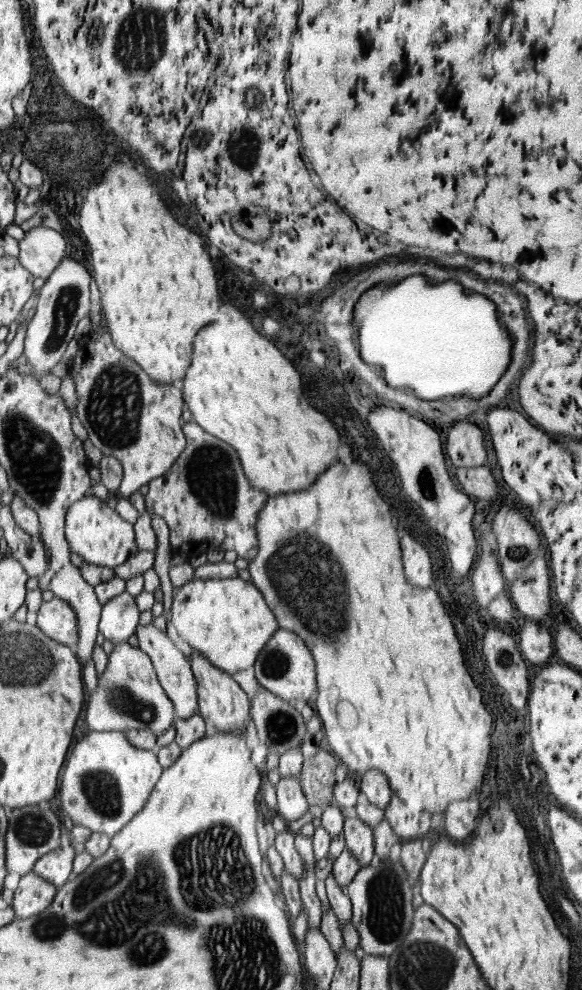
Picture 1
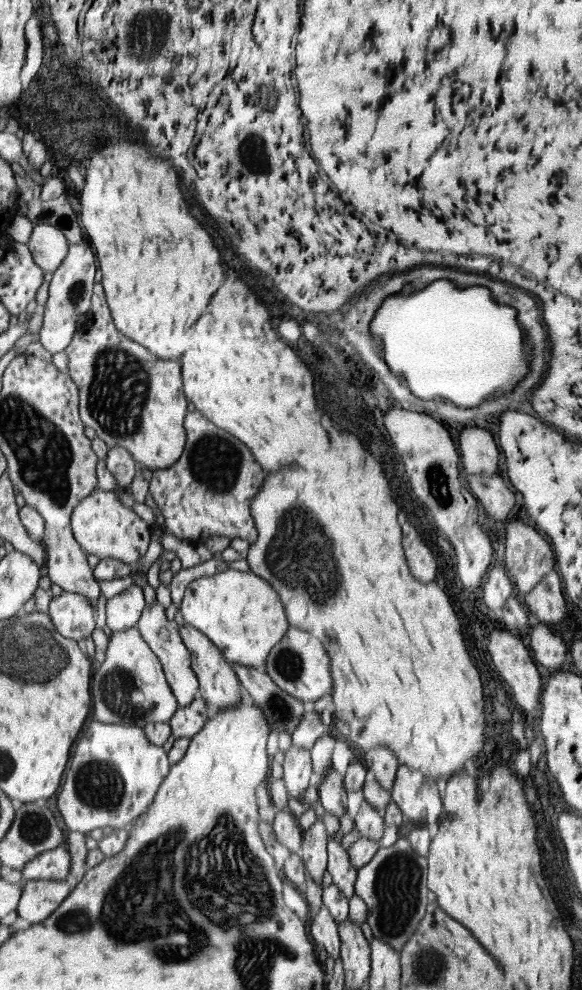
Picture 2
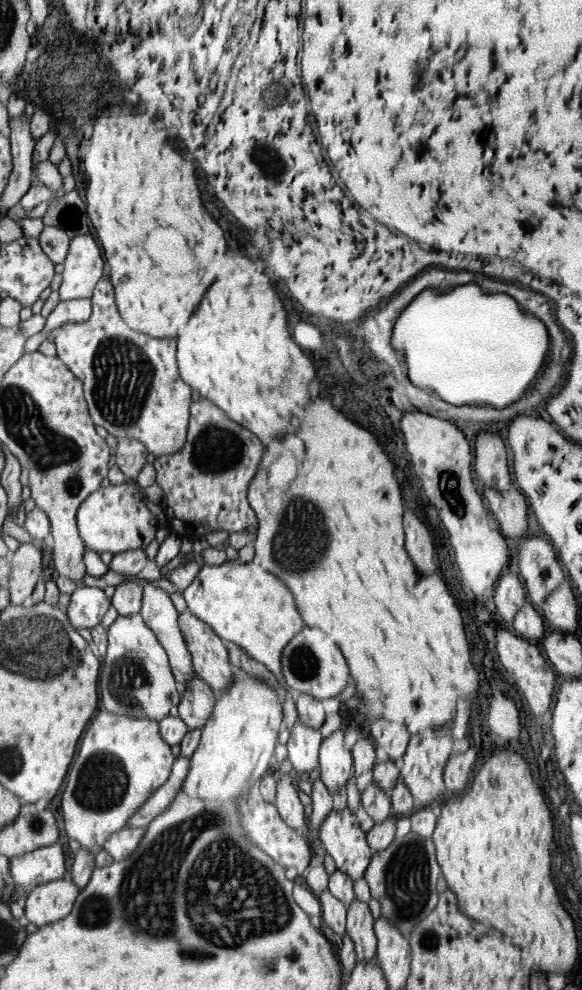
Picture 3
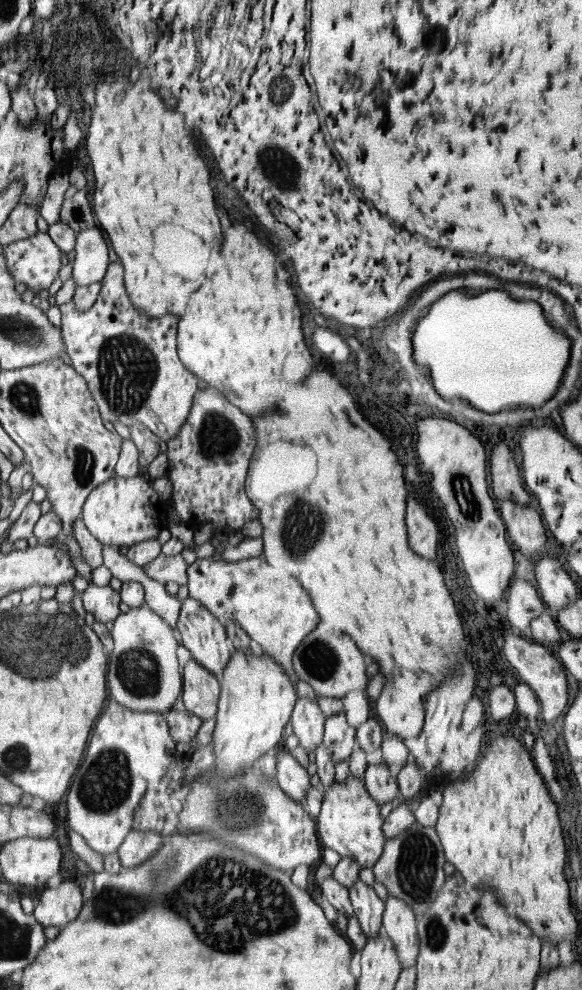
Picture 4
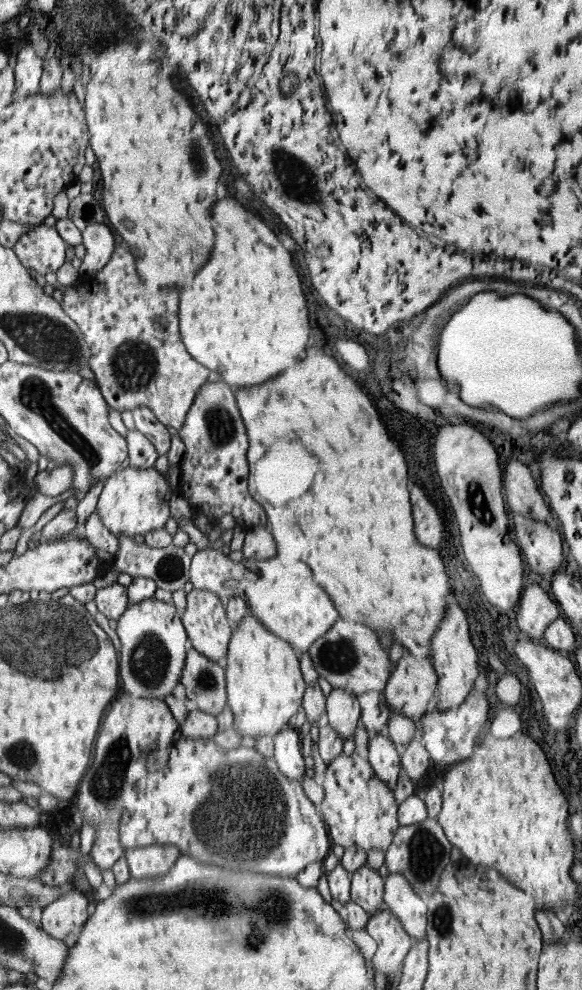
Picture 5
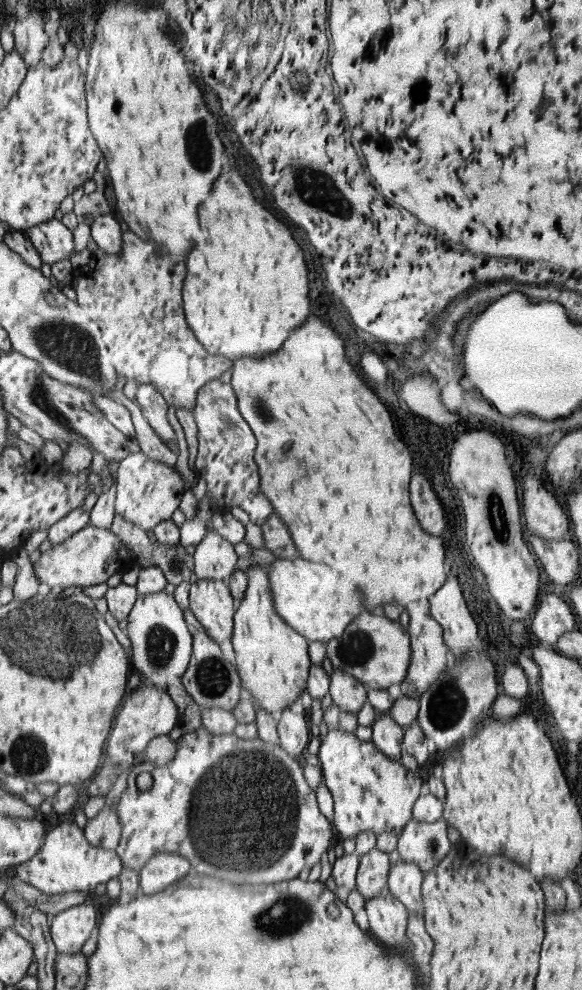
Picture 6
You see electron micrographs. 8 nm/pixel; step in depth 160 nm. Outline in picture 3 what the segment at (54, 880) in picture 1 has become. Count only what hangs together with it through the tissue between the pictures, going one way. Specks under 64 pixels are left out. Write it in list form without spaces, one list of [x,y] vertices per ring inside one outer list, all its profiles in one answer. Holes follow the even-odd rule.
[[[59,842],[33,852],[16,855],[9,860],[11,882],[35,887],[62,879],[66,872],[64,852]]]

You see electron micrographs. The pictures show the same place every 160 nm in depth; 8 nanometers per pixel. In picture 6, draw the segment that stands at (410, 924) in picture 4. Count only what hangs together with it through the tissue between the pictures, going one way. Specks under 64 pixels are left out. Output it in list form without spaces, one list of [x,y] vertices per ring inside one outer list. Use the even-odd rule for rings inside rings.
[[[400,860],[389,870],[387,878],[389,891],[404,904],[410,915],[424,914],[421,895],[423,875],[422,869],[413,862]]]

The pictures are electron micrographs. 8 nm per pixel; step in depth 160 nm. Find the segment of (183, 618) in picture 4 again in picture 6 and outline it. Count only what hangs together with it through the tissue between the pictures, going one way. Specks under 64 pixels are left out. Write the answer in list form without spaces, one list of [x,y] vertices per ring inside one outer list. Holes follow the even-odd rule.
[[[197,579],[189,590],[189,608],[208,636],[221,646],[226,658],[234,660],[231,640],[236,608],[227,581]]]

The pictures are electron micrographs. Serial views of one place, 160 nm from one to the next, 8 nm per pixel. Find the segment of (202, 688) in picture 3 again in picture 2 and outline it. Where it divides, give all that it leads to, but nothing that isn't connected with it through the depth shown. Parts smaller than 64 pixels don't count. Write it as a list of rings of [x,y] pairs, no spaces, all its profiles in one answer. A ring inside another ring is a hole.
[[[196,693],[190,706],[184,708],[178,707],[168,724],[172,730],[172,735],[176,739],[192,739],[204,728],[204,724],[208,720],[208,709],[204,697]]]

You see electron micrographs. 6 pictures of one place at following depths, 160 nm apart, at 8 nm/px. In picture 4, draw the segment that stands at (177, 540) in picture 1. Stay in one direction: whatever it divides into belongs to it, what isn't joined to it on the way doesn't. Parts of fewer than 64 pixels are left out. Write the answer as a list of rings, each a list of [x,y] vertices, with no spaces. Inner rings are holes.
[[[210,386],[196,391],[187,421],[183,424],[180,432],[167,444],[169,469],[166,476],[173,484],[173,493],[168,505],[176,509],[179,520],[184,522],[190,530],[195,531],[210,523],[215,528],[231,526],[242,530],[246,522],[252,522],[259,518],[260,510],[245,491],[249,466],[258,446],[255,430],[250,418],[237,406],[234,406],[218,389],[213,389]]]

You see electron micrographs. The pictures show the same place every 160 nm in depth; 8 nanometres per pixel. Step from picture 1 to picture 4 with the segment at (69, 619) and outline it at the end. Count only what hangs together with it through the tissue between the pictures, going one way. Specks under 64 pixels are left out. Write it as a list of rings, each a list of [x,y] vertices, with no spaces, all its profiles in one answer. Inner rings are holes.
[[[91,583],[82,591],[82,602],[86,612],[92,612],[95,620],[103,623],[115,620],[124,609],[121,594],[110,585],[97,586]]]

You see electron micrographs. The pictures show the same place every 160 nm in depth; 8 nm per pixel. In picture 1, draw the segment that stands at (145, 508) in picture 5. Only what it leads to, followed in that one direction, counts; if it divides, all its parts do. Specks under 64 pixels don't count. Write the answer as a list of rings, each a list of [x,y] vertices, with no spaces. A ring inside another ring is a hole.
[[[92,494],[70,505],[65,514],[64,532],[70,552],[82,556],[85,563],[96,566],[114,569],[139,552],[134,525],[122,519],[106,501]]]

